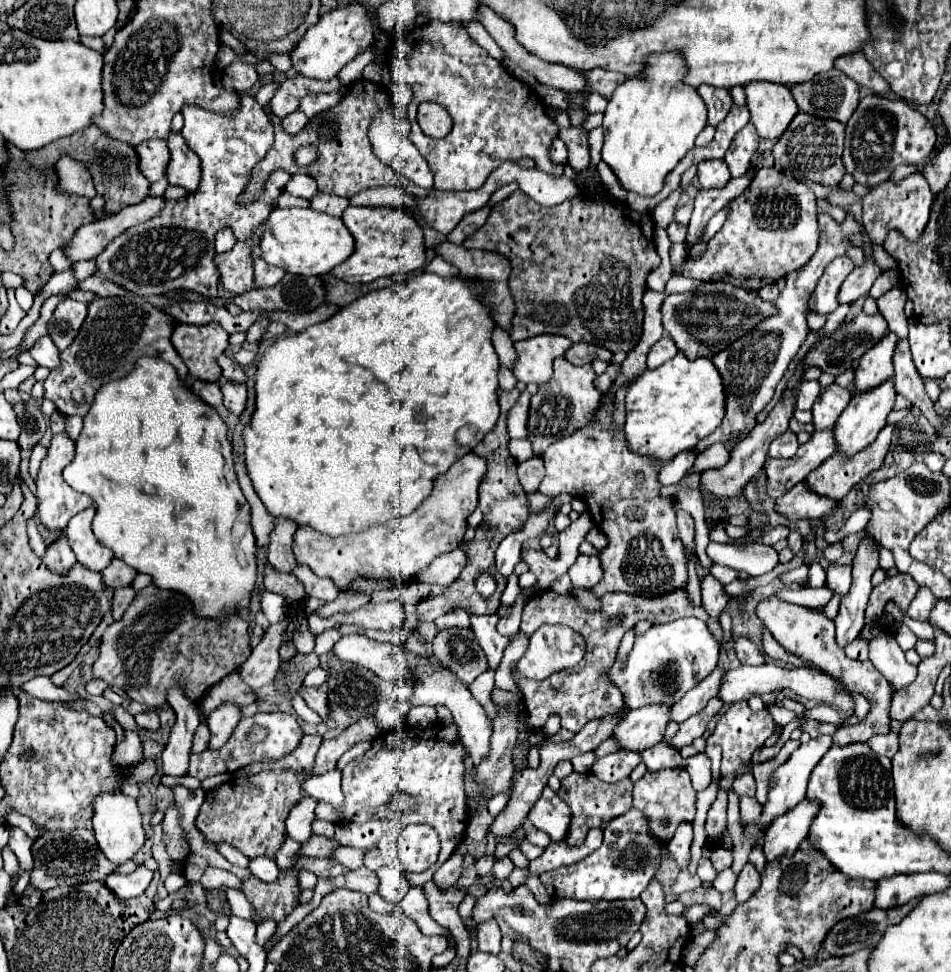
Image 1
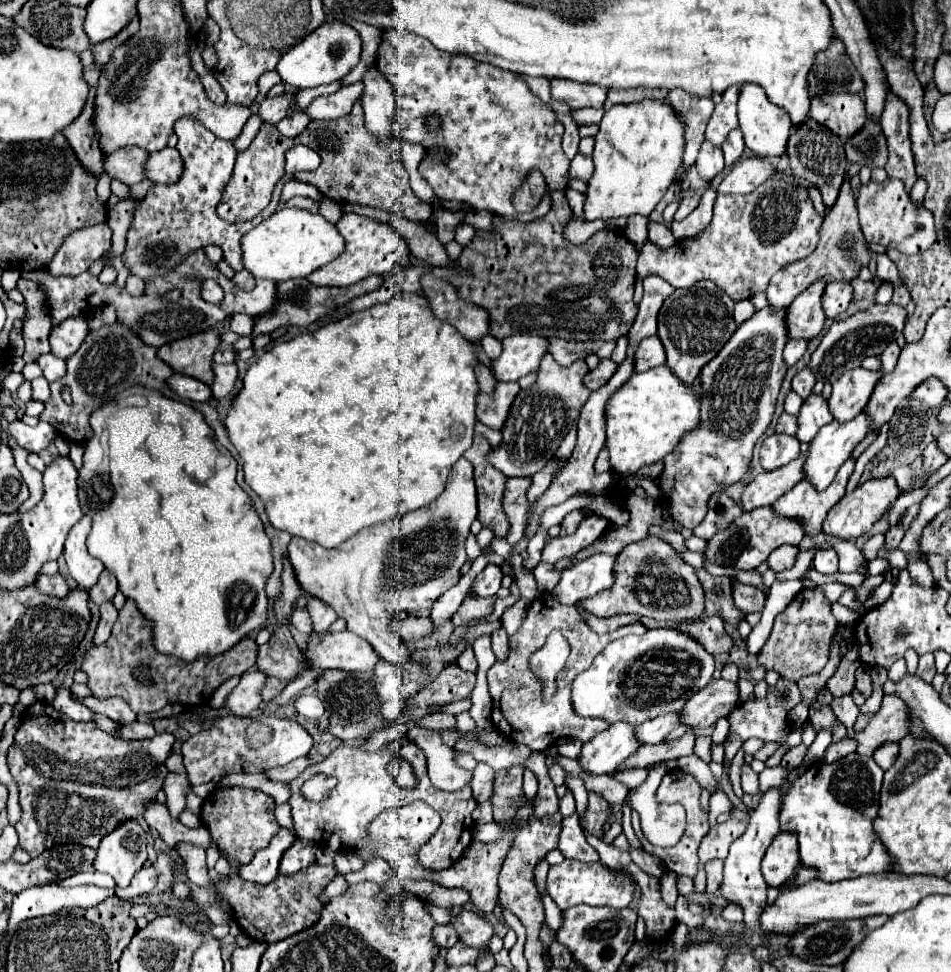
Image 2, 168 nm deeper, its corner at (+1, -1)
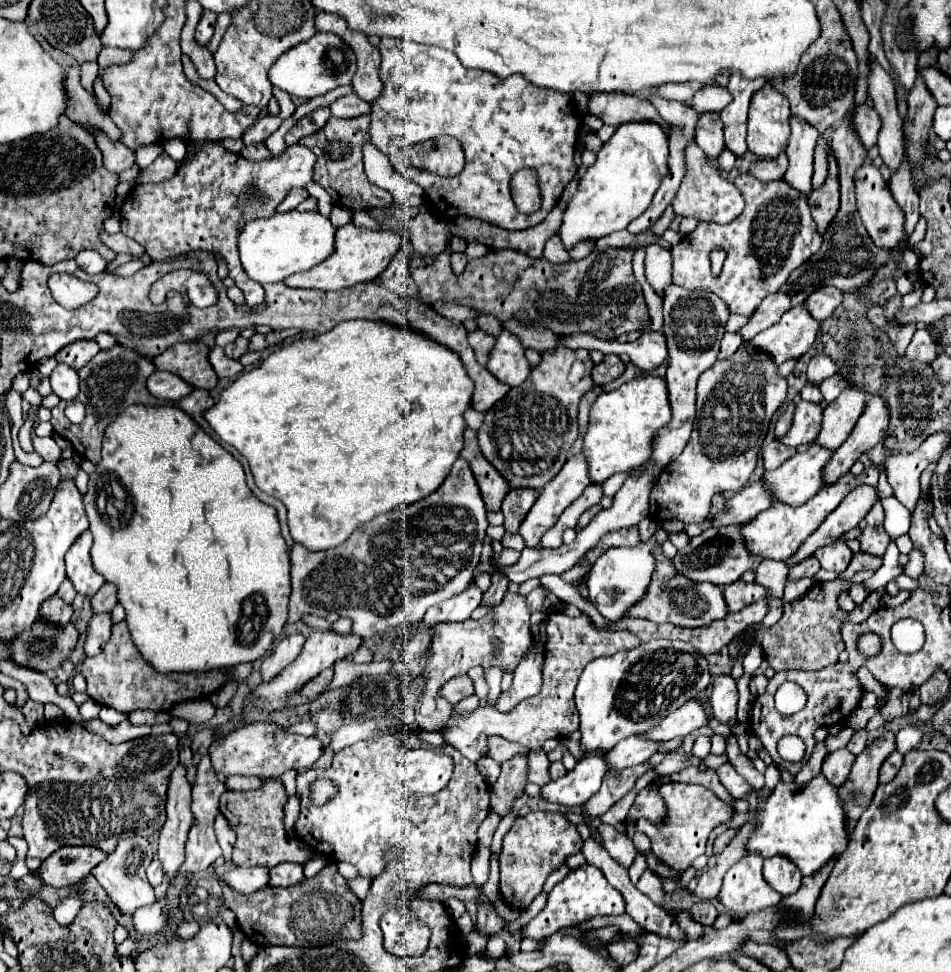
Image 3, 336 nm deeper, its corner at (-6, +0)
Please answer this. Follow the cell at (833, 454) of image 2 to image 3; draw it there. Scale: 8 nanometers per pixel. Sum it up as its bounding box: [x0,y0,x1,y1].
[763,444,835,506]

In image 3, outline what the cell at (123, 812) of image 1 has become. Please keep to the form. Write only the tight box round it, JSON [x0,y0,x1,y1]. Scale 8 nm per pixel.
[91,838,155,914]

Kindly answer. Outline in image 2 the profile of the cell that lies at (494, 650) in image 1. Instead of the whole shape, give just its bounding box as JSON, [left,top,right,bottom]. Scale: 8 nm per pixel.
[488,593,638,751]

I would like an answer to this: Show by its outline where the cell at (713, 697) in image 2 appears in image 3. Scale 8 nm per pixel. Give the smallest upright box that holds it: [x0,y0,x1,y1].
[645,700,713,740]

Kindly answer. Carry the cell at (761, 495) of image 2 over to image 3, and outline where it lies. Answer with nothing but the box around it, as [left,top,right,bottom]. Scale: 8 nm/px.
[713,480,773,526]

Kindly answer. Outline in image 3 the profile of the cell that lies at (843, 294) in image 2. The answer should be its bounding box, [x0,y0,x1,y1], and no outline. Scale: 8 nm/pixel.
[807,286,843,322]

